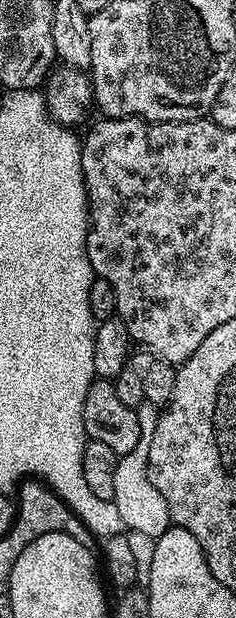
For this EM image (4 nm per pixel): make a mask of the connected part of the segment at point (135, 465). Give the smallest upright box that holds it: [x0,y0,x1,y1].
[113,401,172,540]

